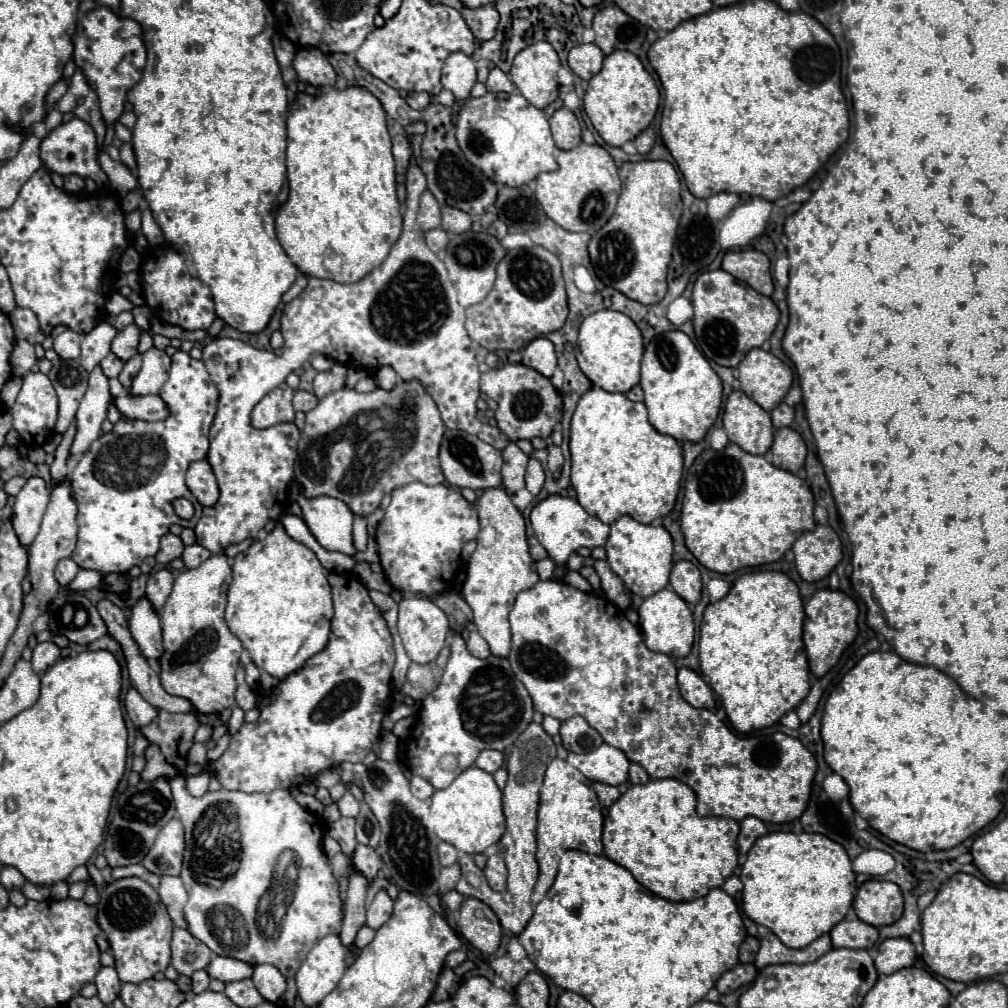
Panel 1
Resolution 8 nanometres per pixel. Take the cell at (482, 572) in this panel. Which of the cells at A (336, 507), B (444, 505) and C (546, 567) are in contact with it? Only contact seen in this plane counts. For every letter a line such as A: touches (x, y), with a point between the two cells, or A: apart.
A: apart
B: touches (478, 523)
C: touches (536, 571)

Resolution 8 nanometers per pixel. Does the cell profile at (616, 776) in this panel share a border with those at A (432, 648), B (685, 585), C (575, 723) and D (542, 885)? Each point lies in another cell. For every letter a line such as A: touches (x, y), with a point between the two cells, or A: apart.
A: apart
B: apart
C: touches (586, 752)
D: touches (579, 770)

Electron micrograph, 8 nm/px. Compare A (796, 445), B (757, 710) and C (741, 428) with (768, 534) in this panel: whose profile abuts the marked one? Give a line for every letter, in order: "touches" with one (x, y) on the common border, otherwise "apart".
A: touches (779, 466)
B: touches (748, 569)
C: touches (746, 450)

